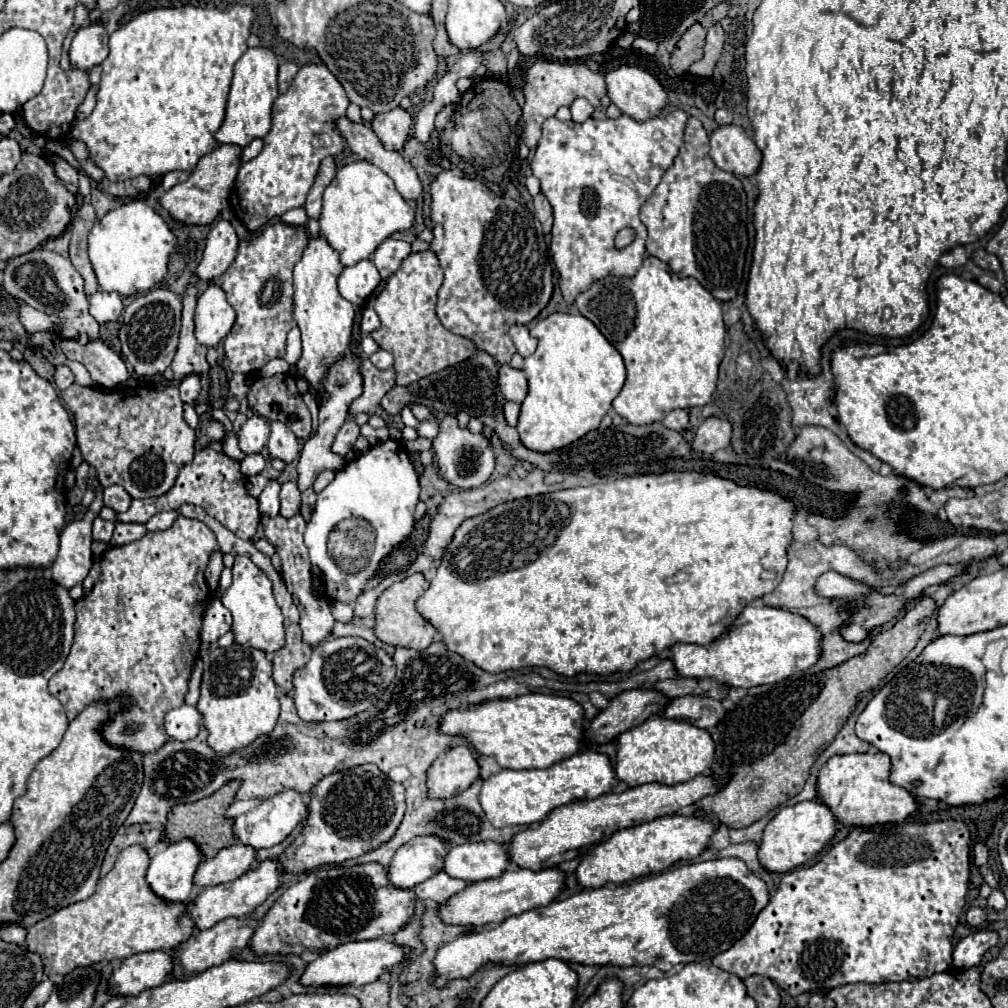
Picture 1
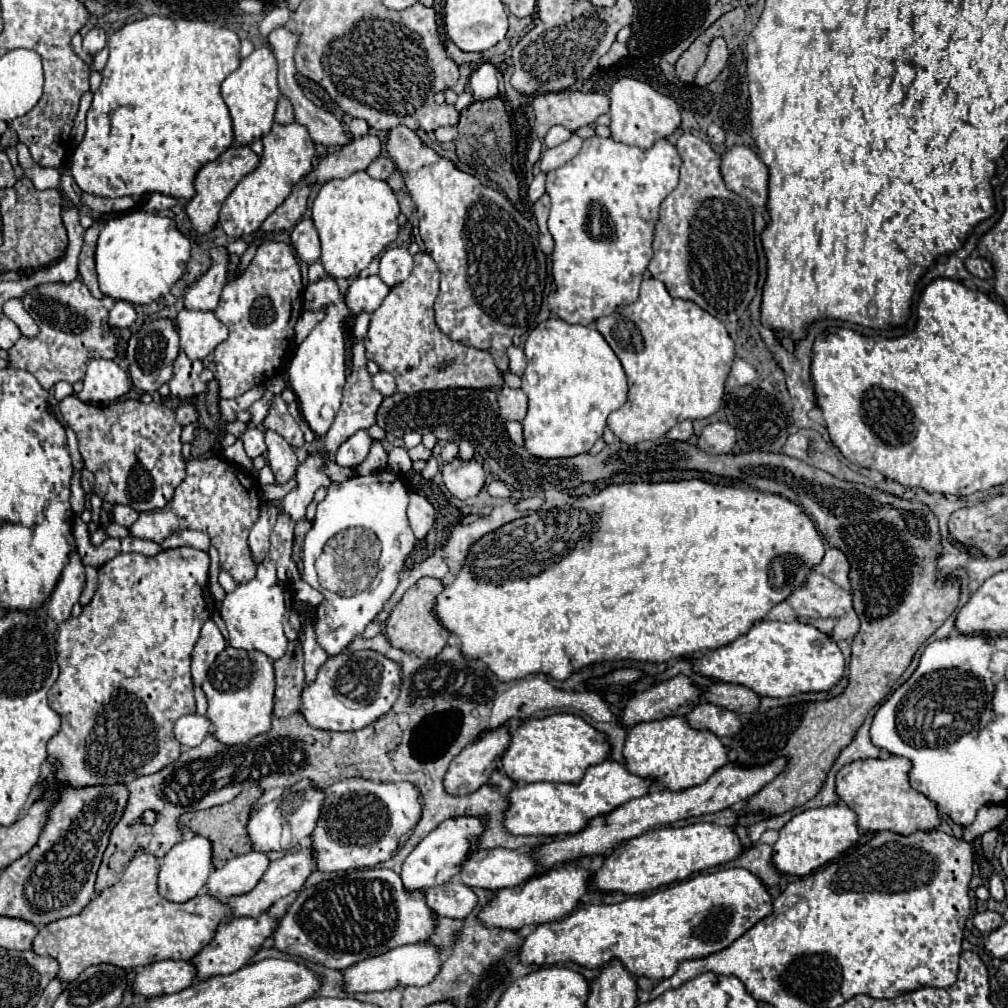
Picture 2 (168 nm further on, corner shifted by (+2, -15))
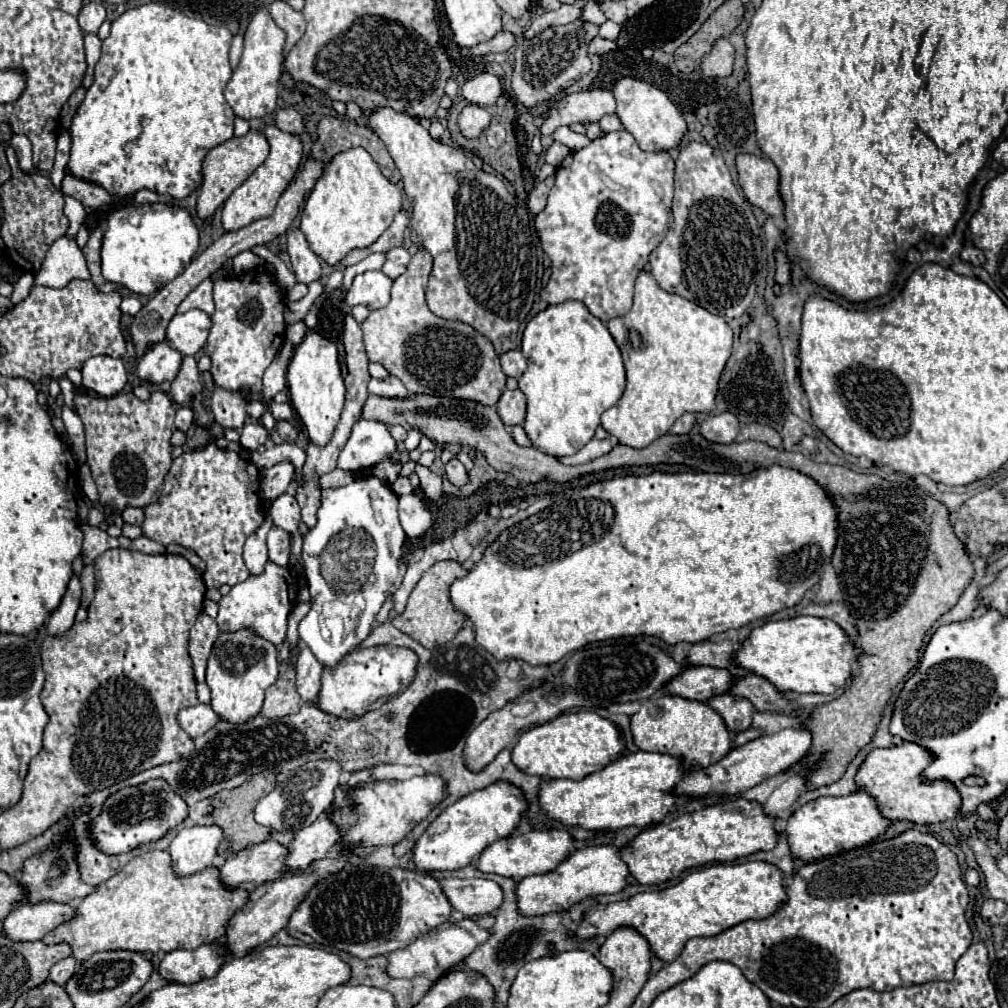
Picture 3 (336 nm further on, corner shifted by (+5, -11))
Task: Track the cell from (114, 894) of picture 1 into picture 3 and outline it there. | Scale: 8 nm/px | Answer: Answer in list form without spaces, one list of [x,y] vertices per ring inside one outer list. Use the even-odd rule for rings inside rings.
[[[147,851],[133,857],[107,883],[97,885],[91,895],[77,903],[75,915],[47,933],[41,941],[47,945],[65,941],[73,951],[71,957],[79,963],[85,963],[99,951],[157,955],[161,951],[195,949],[223,937],[227,921],[245,905],[245,901],[247,893],[241,889],[227,889],[219,881],[217,869],[205,869],[181,879],[171,869],[167,851]]]

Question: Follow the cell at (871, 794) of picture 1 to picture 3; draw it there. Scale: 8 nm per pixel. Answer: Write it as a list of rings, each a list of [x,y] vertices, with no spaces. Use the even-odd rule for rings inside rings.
[[[899,743],[889,749],[873,749],[865,761],[859,765],[855,783],[859,789],[869,793],[881,811],[881,815],[889,821],[911,821],[917,825],[941,823],[947,819],[955,819],[961,797],[951,783],[945,781],[921,781],[919,773],[933,761],[933,757],[915,743]]]

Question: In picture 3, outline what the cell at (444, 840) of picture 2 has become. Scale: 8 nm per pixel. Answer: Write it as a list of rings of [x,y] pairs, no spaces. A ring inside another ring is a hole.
[[[507,781],[489,785],[487,789],[473,791],[445,811],[425,829],[413,849],[413,867],[417,871],[453,871],[475,861],[485,847],[493,841],[509,837],[519,825],[523,813],[527,811],[525,797],[521,789]]]

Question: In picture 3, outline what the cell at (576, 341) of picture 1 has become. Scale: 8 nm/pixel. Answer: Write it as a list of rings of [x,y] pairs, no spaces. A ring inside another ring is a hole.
[[[565,301],[561,305],[549,305],[527,323],[521,351],[529,361],[527,371],[519,377],[519,389],[527,397],[527,417],[523,423],[527,437],[547,455],[575,455],[587,441],[593,439],[595,429],[601,423],[601,413],[613,407],[625,391],[625,367],[613,337],[605,323],[593,317],[583,303]]]

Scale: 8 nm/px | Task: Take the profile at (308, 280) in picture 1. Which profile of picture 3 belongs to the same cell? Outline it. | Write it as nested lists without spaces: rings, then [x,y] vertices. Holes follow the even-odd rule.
[[[315,329],[307,331],[301,345],[295,347],[289,369],[287,369],[287,389],[293,409],[297,411],[311,443],[327,445],[331,433],[339,421],[343,401],[345,401],[345,383],[341,377],[339,353],[335,343],[319,335]]]

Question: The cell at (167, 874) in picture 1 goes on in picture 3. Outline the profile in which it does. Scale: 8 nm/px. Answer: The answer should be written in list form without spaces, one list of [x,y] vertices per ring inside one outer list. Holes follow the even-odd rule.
[[[217,825],[209,827],[185,827],[169,845],[173,871],[177,877],[191,877],[211,867],[223,833]]]

